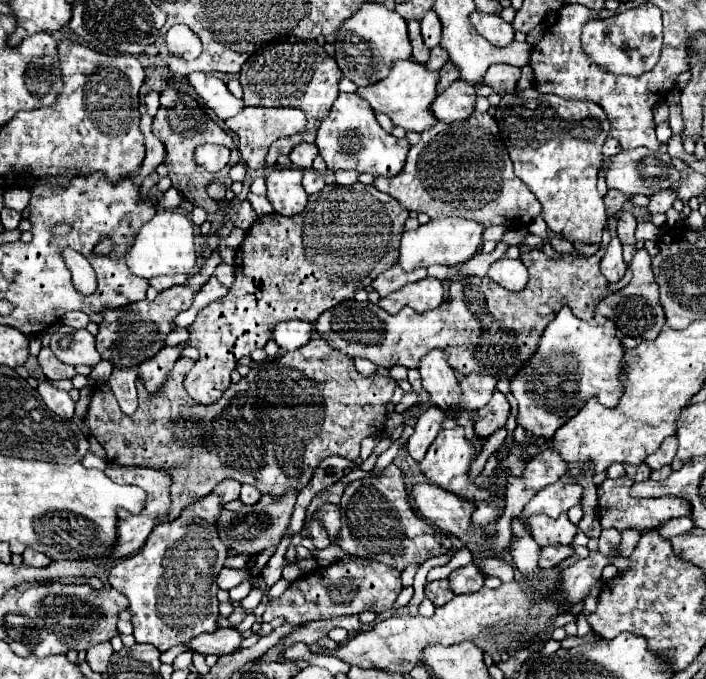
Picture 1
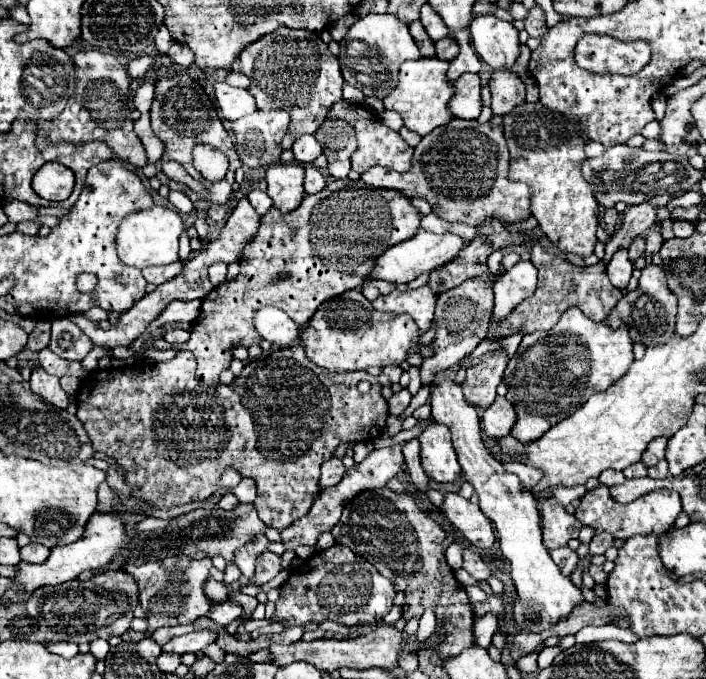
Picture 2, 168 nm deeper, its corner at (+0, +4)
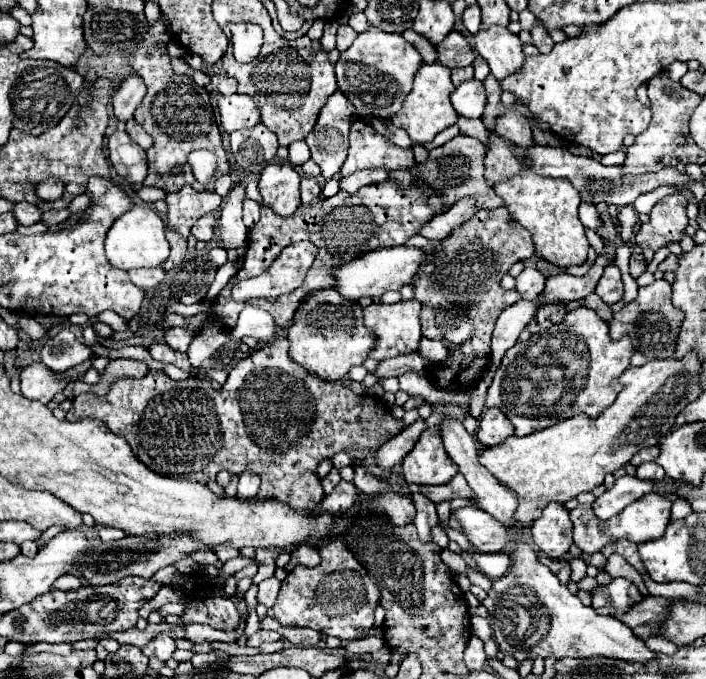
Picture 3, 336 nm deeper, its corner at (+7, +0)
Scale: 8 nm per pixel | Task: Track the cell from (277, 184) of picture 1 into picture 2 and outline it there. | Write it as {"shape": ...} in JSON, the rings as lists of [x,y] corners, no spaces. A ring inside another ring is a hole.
{"shape":[[[274,164],[266,170],[268,196],[280,212],[292,212],[300,206],[306,192],[302,186],[304,168],[298,164]]]}

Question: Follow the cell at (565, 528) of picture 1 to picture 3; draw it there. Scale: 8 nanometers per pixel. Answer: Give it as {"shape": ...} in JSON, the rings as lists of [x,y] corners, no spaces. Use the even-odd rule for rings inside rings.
{"shape":[[[551,502],[543,516],[533,522],[533,542],[545,552],[551,560],[559,560],[569,552],[573,544],[573,522],[569,520],[569,512],[563,504]]]}

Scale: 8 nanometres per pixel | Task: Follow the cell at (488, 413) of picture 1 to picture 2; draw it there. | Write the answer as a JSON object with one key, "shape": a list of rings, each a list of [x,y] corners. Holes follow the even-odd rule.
{"shape":[[[496,396],[494,404],[490,408],[484,410],[482,414],[482,424],[484,424],[484,432],[490,438],[502,438],[510,434],[510,428],[516,422],[516,412],[514,406],[504,398],[504,396]]]}

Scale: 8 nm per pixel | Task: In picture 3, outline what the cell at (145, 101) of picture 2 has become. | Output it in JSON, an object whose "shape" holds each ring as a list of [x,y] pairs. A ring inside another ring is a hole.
{"shape":[[[133,74],[127,76],[125,80],[121,80],[121,84],[115,88],[115,92],[111,94],[111,104],[113,104],[113,114],[117,120],[131,120],[135,108],[141,104],[143,96],[145,96],[145,82],[141,80],[141,76]]]}

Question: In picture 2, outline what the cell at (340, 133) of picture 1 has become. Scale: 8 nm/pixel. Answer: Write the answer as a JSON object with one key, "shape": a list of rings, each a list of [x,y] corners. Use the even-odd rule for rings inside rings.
{"shape":[[[338,100],[334,106],[330,106],[328,110],[328,118],[342,118],[344,122],[348,122],[354,130],[356,130],[356,140],[358,140],[358,148],[356,152],[350,156],[352,160],[352,170],[356,172],[366,172],[370,170],[372,166],[386,166],[390,170],[396,170],[396,172],[404,172],[410,168],[410,162],[412,162],[412,152],[414,148],[410,148],[402,136],[394,130],[390,130],[388,126],[384,126],[380,122],[380,118],[376,118],[374,114],[370,114],[362,104],[354,104],[354,102],[348,102],[348,100]]]}

